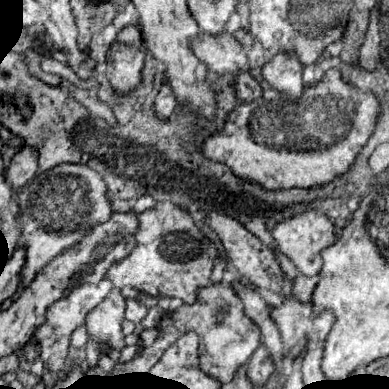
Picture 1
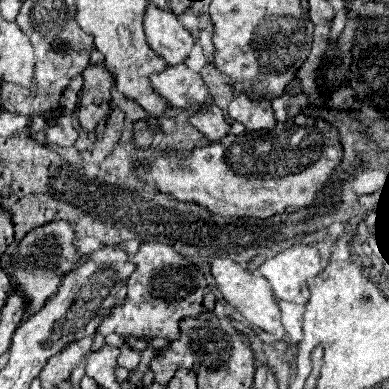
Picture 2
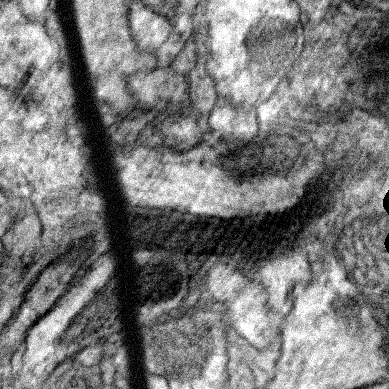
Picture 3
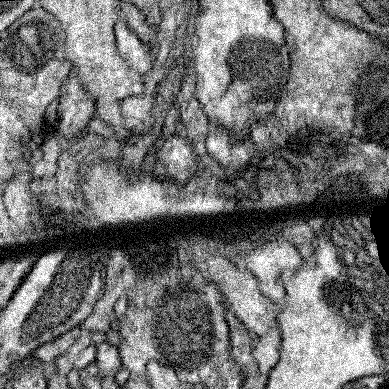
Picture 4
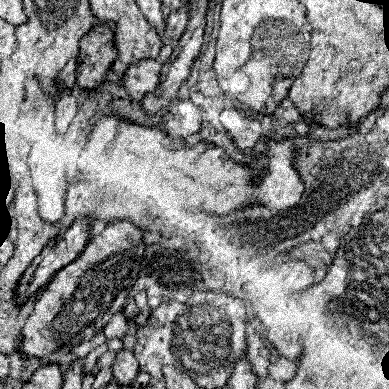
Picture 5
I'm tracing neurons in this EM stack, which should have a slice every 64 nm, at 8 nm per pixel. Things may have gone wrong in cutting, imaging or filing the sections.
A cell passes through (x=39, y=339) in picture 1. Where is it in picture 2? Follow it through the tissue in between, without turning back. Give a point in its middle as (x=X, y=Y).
(x=59, y=368)

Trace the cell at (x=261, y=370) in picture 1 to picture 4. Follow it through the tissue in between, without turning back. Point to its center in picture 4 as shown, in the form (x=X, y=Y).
(x=241, y=353)

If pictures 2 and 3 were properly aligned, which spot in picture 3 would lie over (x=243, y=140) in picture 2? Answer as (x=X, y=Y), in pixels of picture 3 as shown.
(x=222, y=145)

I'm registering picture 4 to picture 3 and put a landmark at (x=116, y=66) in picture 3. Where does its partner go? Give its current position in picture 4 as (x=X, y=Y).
(x=111, y=93)

